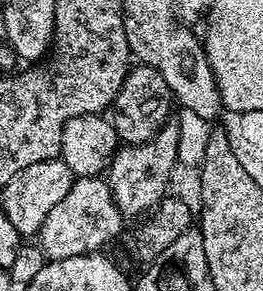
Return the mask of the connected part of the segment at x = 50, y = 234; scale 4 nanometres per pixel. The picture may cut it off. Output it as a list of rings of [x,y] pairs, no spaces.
[[[77,177],[70,192],[66,192],[66,196],[62,196],[62,200],[58,200],[58,204],[54,204],[54,208],[48,210],[38,231],[38,245],[44,251],[45,259],[53,262],[70,256],[94,254],[103,251],[107,242],[114,241],[123,232],[124,222],[125,215],[121,214],[120,209],[114,204],[108,183],[103,177]]]

